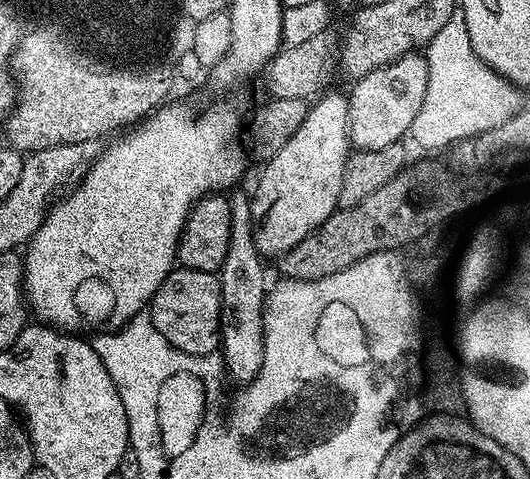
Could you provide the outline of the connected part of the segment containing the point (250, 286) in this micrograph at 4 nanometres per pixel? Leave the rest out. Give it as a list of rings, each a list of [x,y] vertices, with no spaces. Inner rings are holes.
[[[235,190],[230,200],[230,240],[221,271],[217,272],[222,302],[222,325],[220,328],[220,354],[224,371],[245,385],[254,378],[262,364],[262,308],[268,293],[268,282],[262,276],[263,256],[254,245],[254,234],[250,225],[250,195]]]

